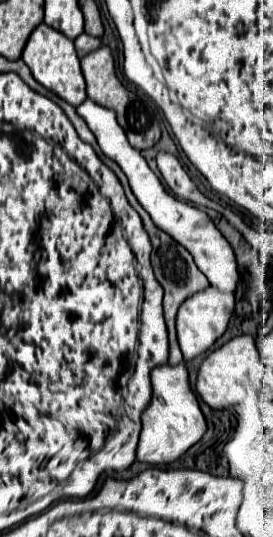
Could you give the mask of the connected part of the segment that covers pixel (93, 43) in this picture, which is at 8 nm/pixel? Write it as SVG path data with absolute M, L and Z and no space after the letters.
M80 34L80 36L74 40L74 44L76 44L78 58L84 58L88 52L100 48L100 38L94 38L94 36L90 36L90 34Z

